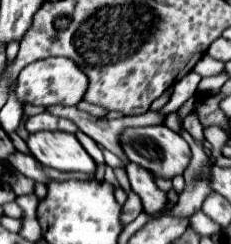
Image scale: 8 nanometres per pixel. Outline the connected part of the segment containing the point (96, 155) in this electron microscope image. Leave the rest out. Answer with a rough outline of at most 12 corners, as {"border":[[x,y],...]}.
{"border":[[77,131],[75,137],[97,163],[103,163],[103,153],[89,135]]}

